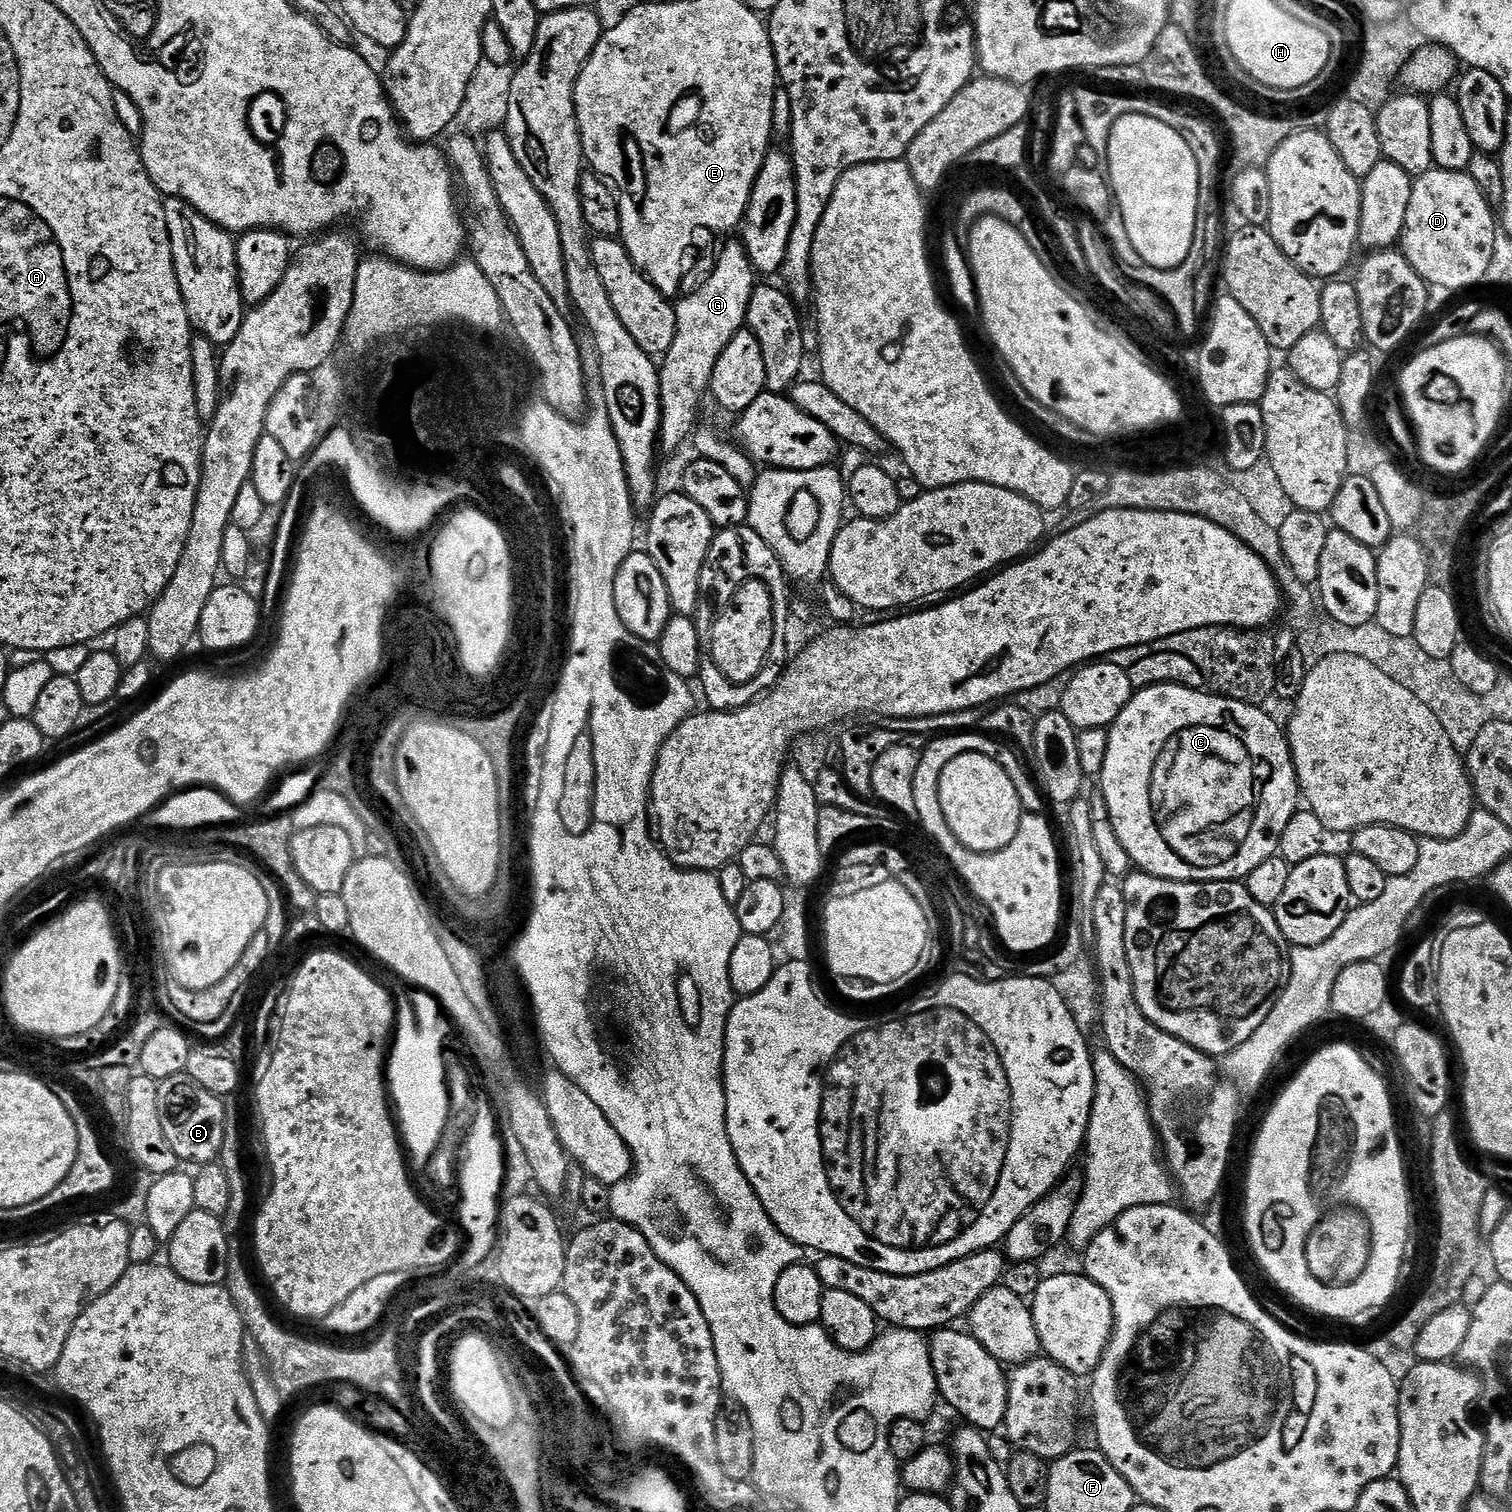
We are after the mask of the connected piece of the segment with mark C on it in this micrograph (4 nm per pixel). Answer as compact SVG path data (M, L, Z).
M1159 684L1153 688L1133 691L1128 707L1122 710L1122 714L1118 714L1118 718L1108 728L1110 746L1106 746L1106 766L1102 766L1102 774L1098 777L1098 792L1110 810L1118 840L1122 842L1122 846L1126 846L1126 854L1130 854L1133 865L1139 871L1149 872L1163 880L1243 881L1252 873L1254 866L1262 866L1266 858L1279 853L1282 830L1286 830L1286 822L1290 822L1290 818L1298 811L1302 797L1285 729L1281 721L1279 724L1270 713L1263 712L1264 710L1255 704L1231 700L1208 690L1184 688L1180 684Z

